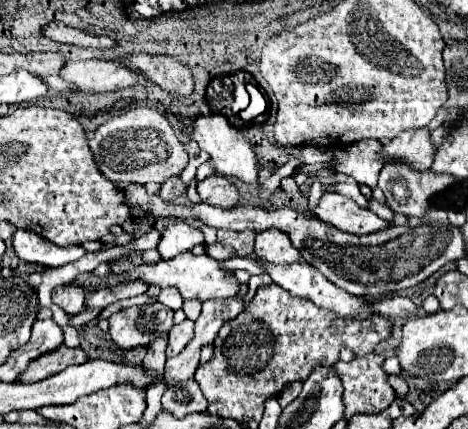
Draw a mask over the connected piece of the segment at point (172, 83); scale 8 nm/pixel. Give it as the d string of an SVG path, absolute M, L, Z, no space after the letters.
M144 51L128 55L131 68L138 68L148 80L164 88L174 96L188 96L192 92L194 80L188 66L168 58L164 54L149 54Z

